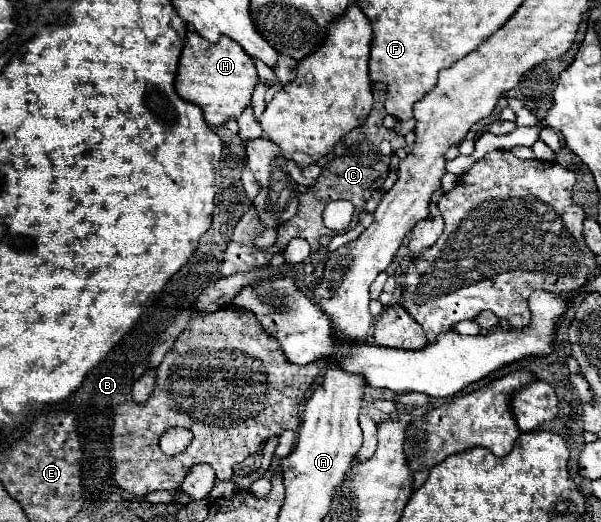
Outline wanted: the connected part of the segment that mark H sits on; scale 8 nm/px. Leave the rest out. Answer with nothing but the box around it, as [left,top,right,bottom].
[175,32,259,128]

